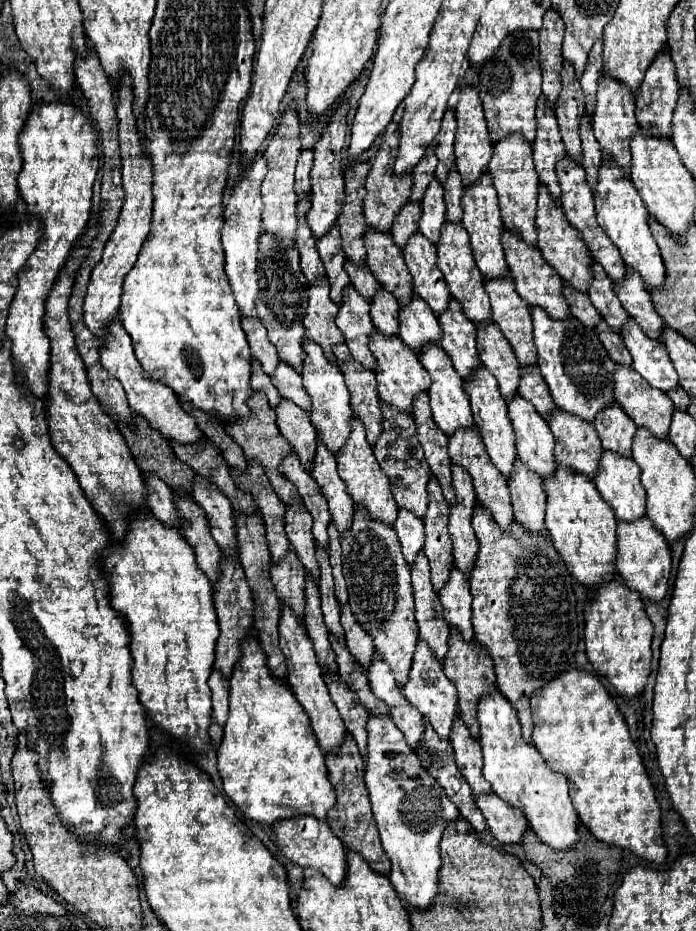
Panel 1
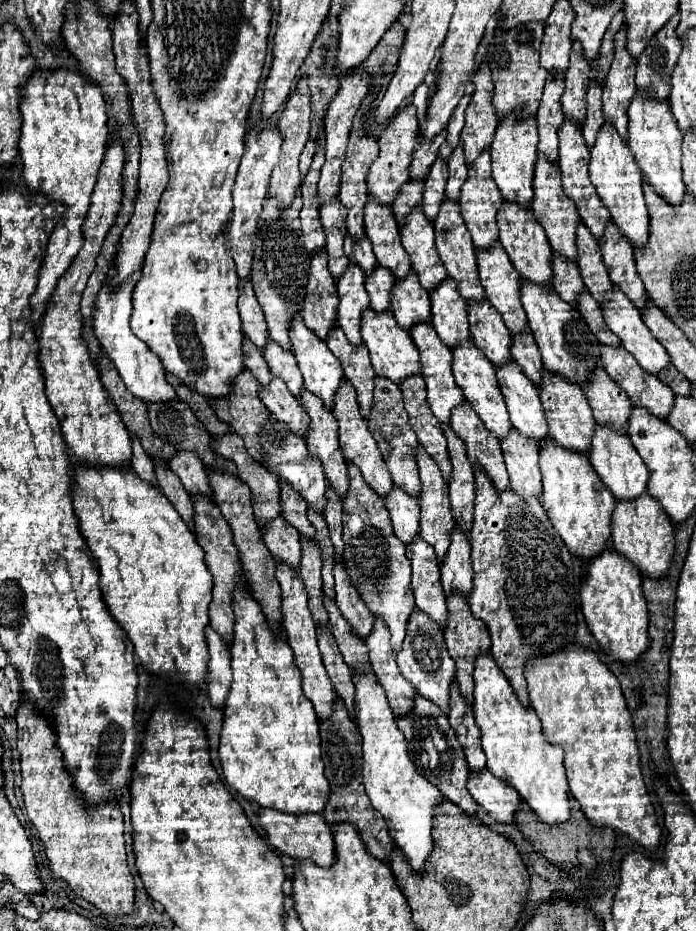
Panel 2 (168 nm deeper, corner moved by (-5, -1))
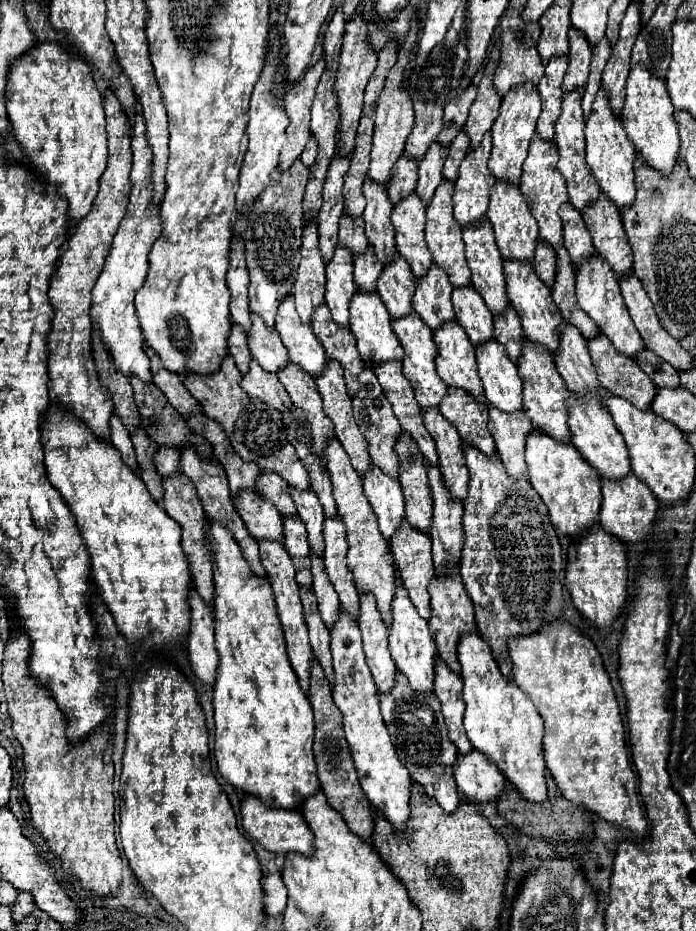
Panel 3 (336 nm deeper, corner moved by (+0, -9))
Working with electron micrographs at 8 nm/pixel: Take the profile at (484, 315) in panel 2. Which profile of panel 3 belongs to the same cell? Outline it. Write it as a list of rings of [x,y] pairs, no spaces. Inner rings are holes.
[[[472,287],[454,289],[452,305],[456,311],[456,323],[466,331],[472,345],[478,347],[494,339],[494,317]]]

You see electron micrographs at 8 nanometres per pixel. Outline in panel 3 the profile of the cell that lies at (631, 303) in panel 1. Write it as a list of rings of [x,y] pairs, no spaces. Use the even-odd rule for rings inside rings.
[[[600,195],[600,201],[584,213],[584,223],[592,235],[598,255],[608,261],[618,279],[628,277],[632,273],[632,251],[622,229],[620,213],[612,201]]]

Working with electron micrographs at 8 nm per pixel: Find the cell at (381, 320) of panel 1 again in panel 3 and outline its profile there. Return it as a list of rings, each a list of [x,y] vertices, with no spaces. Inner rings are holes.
[[[372,247],[354,259],[354,281],[362,293],[374,293],[376,291],[376,281],[382,273],[384,265],[376,261],[376,255],[372,253]]]

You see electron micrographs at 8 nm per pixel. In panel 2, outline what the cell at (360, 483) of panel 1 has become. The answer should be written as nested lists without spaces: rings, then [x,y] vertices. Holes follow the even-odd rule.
[[[343,379],[343,383],[339,385],[337,393],[335,393],[335,401],[333,401],[333,413],[339,421],[339,441],[341,441],[341,449],[343,449],[343,457],[347,463],[353,463],[361,469],[365,481],[381,495],[385,497],[385,493],[391,489],[393,481],[391,475],[387,471],[387,465],[379,453],[379,447],[373,439],[373,435],[367,429],[367,421],[361,417],[359,413],[359,405],[357,405],[357,397],[355,397],[355,389],[353,385],[349,385],[347,379]]]

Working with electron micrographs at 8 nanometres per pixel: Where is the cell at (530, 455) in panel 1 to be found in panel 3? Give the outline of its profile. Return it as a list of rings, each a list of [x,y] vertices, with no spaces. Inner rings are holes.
[[[492,339],[478,347],[476,361],[488,401],[504,413],[522,411],[522,379],[516,363],[508,359],[506,349]]]

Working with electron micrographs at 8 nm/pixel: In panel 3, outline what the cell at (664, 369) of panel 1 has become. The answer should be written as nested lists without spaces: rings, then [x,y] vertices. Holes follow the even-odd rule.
[[[592,257],[592,261],[586,261],[578,271],[576,271],[576,295],[578,295],[578,305],[582,311],[588,313],[590,319],[594,319],[594,323],[600,327],[600,331],[612,341],[612,345],[626,357],[636,359],[636,353],[644,351],[646,345],[636,329],[636,325],[632,323],[628,309],[622,301],[622,293],[620,293],[620,285],[616,275],[612,273],[612,269],[608,269],[608,263],[602,257]]]

